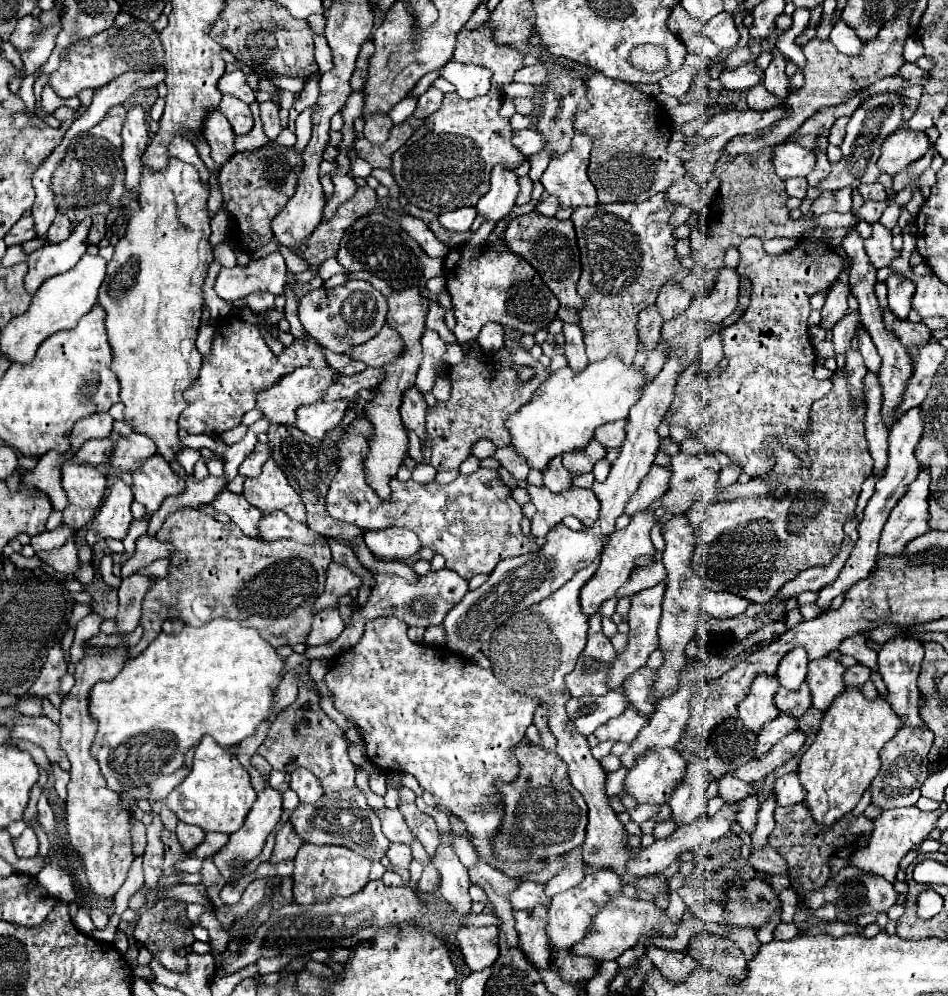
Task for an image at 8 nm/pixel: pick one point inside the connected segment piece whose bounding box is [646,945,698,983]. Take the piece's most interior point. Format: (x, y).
(674, 966)

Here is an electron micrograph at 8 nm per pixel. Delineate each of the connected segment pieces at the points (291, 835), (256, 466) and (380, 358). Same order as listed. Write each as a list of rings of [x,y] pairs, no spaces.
[[[286,823],[278,833],[276,833],[276,845],[270,857],[270,863],[280,863],[286,859],[294,859],[296,851],[300,849],[302,841],[300,837],[296,837],[296,831],[292,829],[290,823]]]
[[[258,443],[256,449],[242,461],[242,465],[238,467],[238,475],[242,475],[244,479],[248,477],[258,477],[262,473],[262,465],[268,461],[270,457],[270,449],[268,445]]]
[[[384,325],[376,337],[372,337],[362,345],[356,345],[348,355],[354,361],[366,363],[368,367],[382,367],[388,361],[394,361],[402,353],[402,349],[404,343],[400,341],[398,333],[388,325]]]

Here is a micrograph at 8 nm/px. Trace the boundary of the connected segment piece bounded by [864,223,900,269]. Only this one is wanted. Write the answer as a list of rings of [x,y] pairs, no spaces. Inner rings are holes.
[[[874,223],[872,231],[874,231],[872,237],[864,241],[866,253],[868,253],[868,257],[876,269],[888,267],[896,257],[900,257],[900,253],[892,249],[892,235],[884,225]]]

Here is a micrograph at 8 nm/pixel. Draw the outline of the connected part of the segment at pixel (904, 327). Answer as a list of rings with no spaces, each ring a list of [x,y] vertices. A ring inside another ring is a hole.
[[[884,313],[884,325],[886,329],[896,335],[896,339],[906,347],[906,349],[912,349],[912,347],[922,347],[926,345],[930,339],[932,339],[932,333],[930,329],[924,325],[924,323],[912,323],[912,321],[896,321],[896,317],[892,317],[892,313]]]

